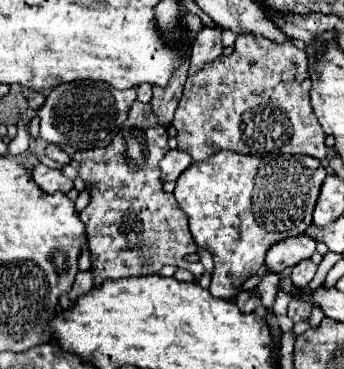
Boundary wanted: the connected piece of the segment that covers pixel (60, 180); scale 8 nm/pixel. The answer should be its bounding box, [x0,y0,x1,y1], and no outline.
[31,163,73,193]

